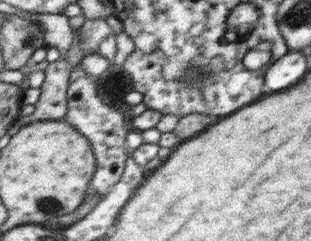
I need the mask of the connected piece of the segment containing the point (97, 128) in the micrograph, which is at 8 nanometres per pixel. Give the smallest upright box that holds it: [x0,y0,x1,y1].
[64,65,129,197]

